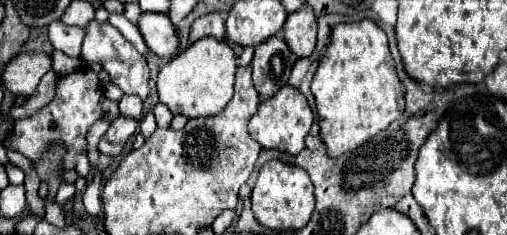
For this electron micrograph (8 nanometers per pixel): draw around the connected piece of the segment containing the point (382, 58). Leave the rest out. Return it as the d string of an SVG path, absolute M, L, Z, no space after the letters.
M371 19L341 23L331 33L331 43L321 57L321 63L313 75L311 93L317 105L317 117L321 127L321 139L327 145L329 157L339 157L347 151L353 151L373 139L377 133L389 127L395 119L399 119L405 111L405 87L397 77L397 69L391 61L389 43L385 31Z

